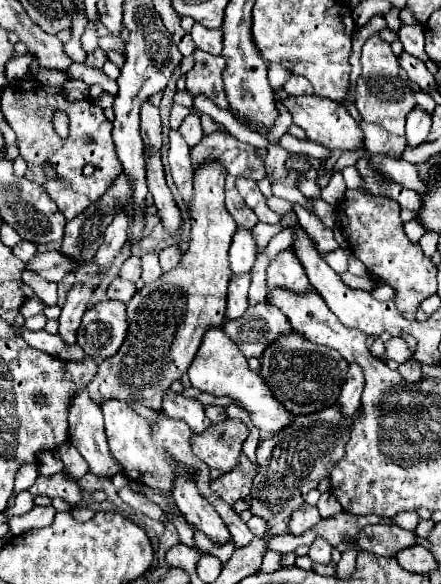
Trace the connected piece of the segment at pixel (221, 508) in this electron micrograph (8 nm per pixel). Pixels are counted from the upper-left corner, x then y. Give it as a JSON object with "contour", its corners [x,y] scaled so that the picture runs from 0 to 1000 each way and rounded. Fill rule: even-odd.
{"contour":[[[234,687],[229,693],[229,707],[234,707],[234,717],[238,717],[238,745],[243,745],[243,759],[247,759],[247,769],[252,769],[252,779],[279,796],[279,810],[297,820],[297,824],[311,824],[311,827],[329,827],[329,830],[342,830],[351,837],[383,837],[392,834],[392,800],[374,789],[374,776],[392,779],[401,789],[410,793],[424,793],[438,800],[442,807],[442,824],[460,844],[460,851],[488,865],[492,878],[501,882],[501,889],[510,892],[510,899],[519,902],[524,909],[524,920],[528,920],[528,930],[542,937],[542,933],[565,933],[578,916],[560,906],[560,899],[542,889],[542,882],[519,868],[510,865],[506,858],[497,858],[478,837],[474,837],[474,803],[460,789],[451,789],[438,776],[433,776],[433,765],[429,765],[429,748],[433,748],[433,735],[420,721],[406,721],[406,717],[383,717],[383,714],[365,714],[361,717],[361,728],[351,731],[338,731],[329,714],[315,714],[311,707],[302,707],[293,700],[293,693],[283,687]]]}

